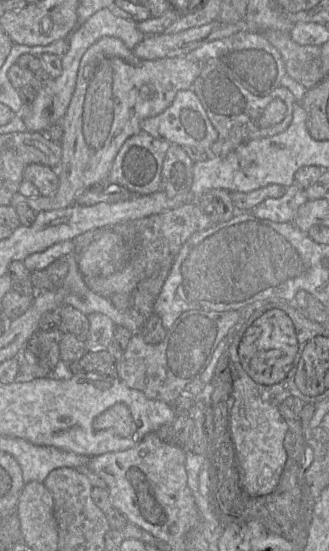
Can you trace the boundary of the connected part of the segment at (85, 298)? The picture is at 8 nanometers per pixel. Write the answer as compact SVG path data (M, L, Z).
M75 250L65 258L69 270L63 284L63 287L67 289L64 304L71 305L86 316L92 313L102 313L108 316L115 325L122 325L123 311L117 309L108 298L92 292L85 284L83 275L79 271Z

